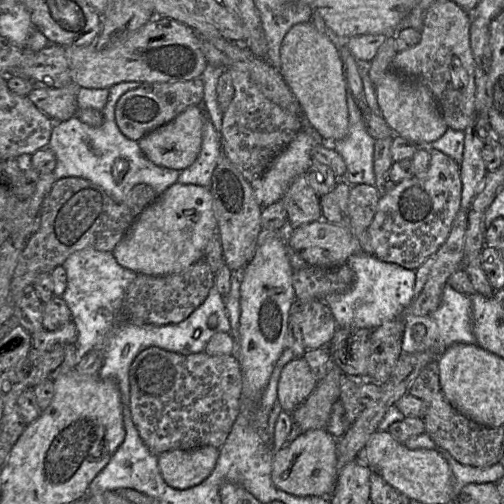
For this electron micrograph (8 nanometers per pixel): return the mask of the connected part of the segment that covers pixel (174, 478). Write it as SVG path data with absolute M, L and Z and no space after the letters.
M202 446L191 450L171 450L158 456L160 474L171 488L186 490L203 482L214 470L219 449Z

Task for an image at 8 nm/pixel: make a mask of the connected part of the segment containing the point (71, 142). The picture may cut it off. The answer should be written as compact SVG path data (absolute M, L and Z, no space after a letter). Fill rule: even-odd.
M121 82L109 88L107 103L101 111L104 122L101 127L91 127L76 116L63 122L55 122L47 147L56 155L57 163L53 171L56 179L80 177L100 186L114 201L123 202L134 186L147 184L155 192L162 194L178 181L180 171L155 165L146 158L138 141L130 140L119 130L115 119L115 107L121 96L129 90L138 88L143 83ZM117 160L127 162L127 170L121 181L113 177L113 167Z

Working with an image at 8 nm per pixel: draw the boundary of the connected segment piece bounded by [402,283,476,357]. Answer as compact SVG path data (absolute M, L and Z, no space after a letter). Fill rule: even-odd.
M446 284L443 290L442 302L437 310L424 316L409 316L402 340L402 353L432 351L437 357L441 356L448 347L456 343L476 344L472 326L471 298ZM423 324L426 327L424 337L415 337L414 327Z

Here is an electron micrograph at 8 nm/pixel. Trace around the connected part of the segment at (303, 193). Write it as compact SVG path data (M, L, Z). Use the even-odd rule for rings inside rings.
M305 174L291 182L281 199L288 213L290 229L322 219L319 198L310 187Z

